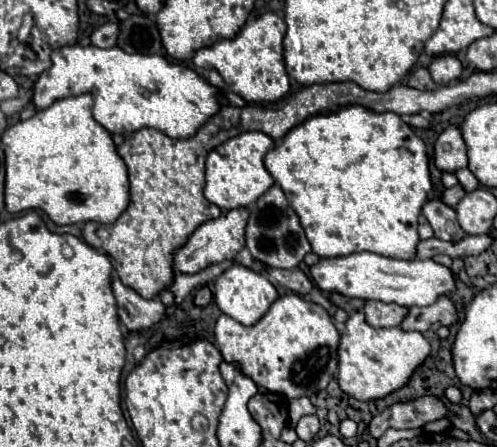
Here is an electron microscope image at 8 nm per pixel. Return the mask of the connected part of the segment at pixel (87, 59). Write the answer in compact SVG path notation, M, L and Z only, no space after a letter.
M63 46L51 54L53 66L35 84L33 102L37 110L55 100L95 92L95 120L111 134L133 134L141 128L155 128L169 138L191 138L213 114L219 112L221 90L211 86L195 70L171 64L157 54L127 54L119 46Z

